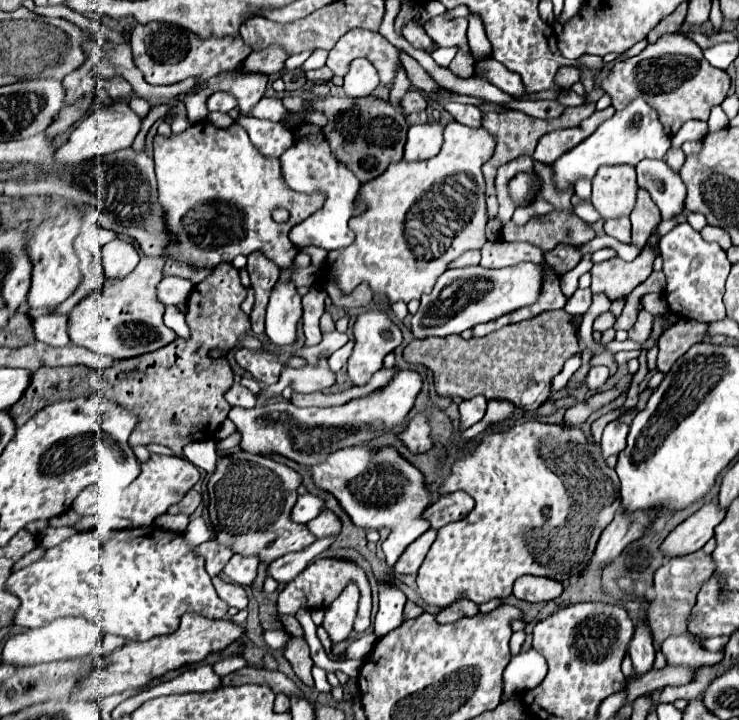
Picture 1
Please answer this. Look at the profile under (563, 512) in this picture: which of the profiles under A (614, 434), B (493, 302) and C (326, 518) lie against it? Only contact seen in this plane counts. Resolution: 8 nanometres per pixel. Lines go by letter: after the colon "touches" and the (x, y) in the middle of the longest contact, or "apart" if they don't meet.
A: touches (601, 451)
B: apart
C: apart

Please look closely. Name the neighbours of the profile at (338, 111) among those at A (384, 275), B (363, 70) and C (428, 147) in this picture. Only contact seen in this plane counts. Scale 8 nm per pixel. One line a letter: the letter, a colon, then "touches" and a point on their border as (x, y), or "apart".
A: touches (382, 172)
B: touches (357, 97)
C: touches (405, 142)

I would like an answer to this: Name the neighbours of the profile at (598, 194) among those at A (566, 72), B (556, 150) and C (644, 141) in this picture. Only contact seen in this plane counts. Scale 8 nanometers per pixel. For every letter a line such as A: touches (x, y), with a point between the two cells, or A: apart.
A: apart
B: apart
C: touches (611, 165)

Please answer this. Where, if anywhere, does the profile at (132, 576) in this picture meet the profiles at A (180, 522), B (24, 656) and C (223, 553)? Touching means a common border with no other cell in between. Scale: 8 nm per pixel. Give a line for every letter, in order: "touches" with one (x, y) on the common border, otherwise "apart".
A: touches (166, 529)
B: touches (71, 616)
C: touches (205, 561)

